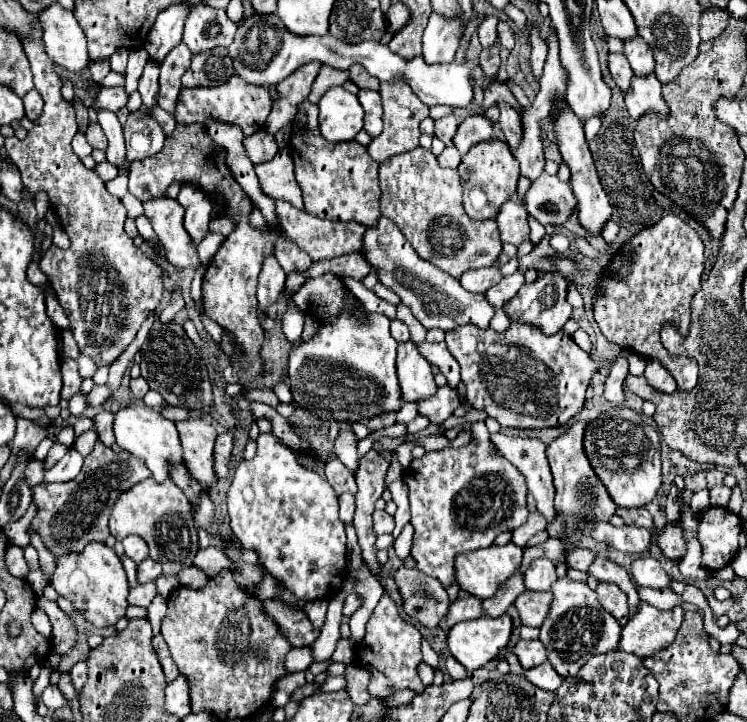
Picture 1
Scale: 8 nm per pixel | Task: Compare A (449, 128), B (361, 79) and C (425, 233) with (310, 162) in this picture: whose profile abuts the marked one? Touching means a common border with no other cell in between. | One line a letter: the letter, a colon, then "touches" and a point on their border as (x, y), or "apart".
A: apart
B: apart
C: touches (379, 191)

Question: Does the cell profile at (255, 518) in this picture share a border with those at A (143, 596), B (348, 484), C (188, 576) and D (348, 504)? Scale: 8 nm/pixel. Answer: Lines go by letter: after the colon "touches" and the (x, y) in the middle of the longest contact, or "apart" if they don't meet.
A: apart
B: touches (331, 486)
C: apart
D: touches (337, 511)

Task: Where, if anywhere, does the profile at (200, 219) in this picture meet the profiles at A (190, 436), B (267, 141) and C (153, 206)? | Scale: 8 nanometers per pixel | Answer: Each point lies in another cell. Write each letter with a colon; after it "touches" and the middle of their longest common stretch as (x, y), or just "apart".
A: apart
B: apart
C: touches (183, 223)

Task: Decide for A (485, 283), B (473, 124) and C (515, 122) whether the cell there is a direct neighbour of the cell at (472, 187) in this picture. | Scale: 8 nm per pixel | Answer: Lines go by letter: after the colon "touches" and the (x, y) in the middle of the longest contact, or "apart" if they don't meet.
A: apart
B: touches (476, 144)
C: touches (509, 145)

